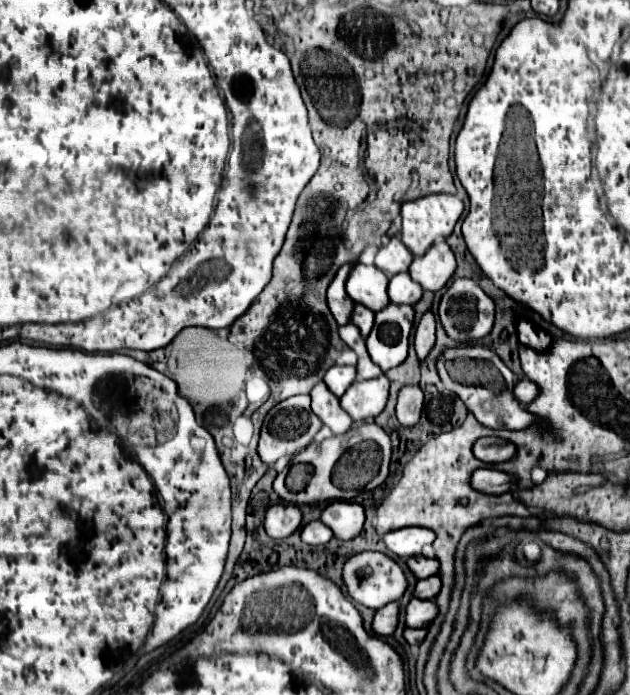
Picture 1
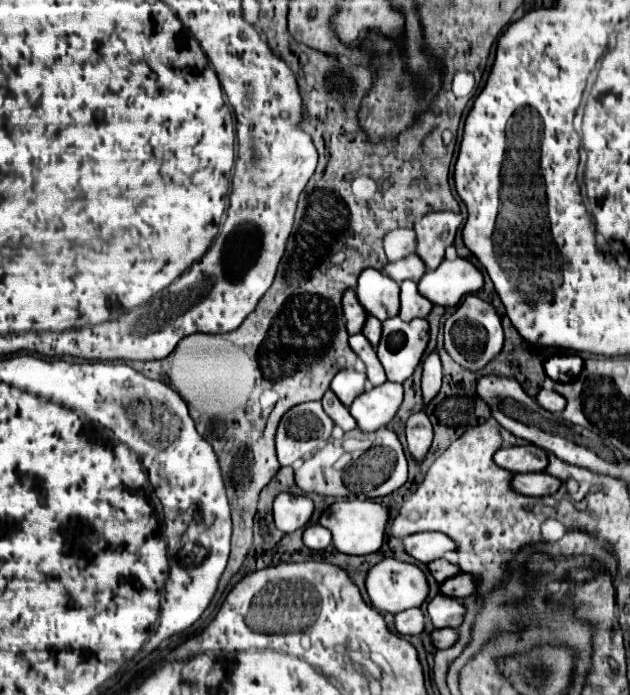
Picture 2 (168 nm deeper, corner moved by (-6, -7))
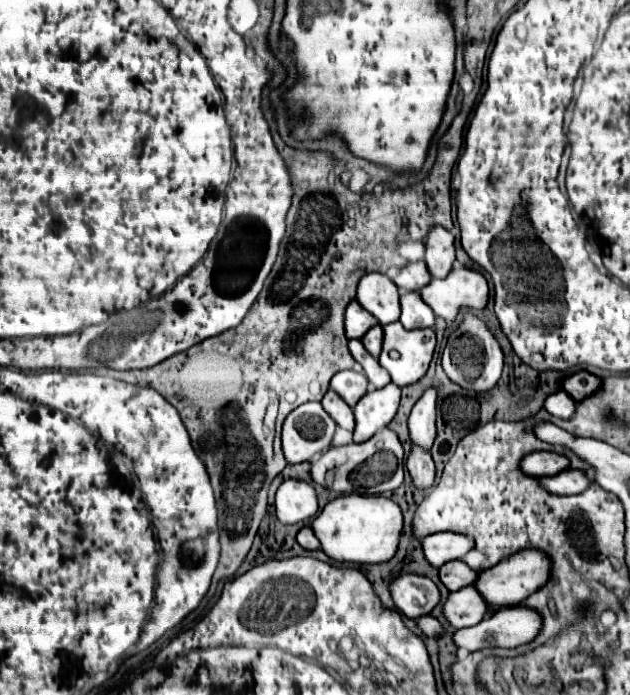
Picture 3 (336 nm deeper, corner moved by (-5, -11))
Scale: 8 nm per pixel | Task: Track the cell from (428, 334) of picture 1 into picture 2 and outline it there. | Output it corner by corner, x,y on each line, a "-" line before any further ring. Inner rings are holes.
432,352
424,360
424,372
422,372
422,400
424,408
434,400
434,396
440,392
442,384
442,364
438,358
438,352

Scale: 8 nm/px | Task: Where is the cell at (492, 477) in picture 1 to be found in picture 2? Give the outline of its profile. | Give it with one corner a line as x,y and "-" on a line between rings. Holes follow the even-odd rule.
544,472
514,474
514,480
512,480
512,488
526,496
548,496
548,494
554,494
560,486
562,486
560,478
554,478

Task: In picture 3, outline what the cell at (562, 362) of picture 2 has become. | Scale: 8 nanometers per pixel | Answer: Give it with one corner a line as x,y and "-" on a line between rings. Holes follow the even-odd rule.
579,370
579,372
563,378
561,386
563,386
563,390
565,390
575,402
581,402
583,398
587,398
589,394
593,394
595,390
599,390
601,380
599,380
597,376
593,376
593,374
589,374
589,372
585,372
585,370

